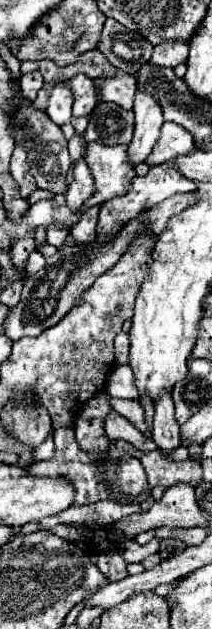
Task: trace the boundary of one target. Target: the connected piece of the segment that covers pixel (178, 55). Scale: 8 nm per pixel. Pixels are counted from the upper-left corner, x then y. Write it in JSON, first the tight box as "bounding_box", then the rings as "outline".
{"bounding_box":[151,43,189,67],"outline":[[[161,43],[153,49],[151,55],[151,63],[155,65],[163,65],[163,67],[175,67],[183,61],[187,61],[187,51],[189,45],[187,43]]]}

